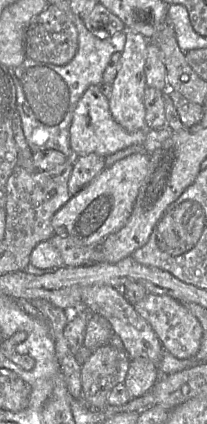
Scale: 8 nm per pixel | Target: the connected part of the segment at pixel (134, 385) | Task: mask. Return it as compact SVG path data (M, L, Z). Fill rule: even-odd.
M147 358L132 359L124 380L131 398L137 398L149 392L160 377L155 363Z

